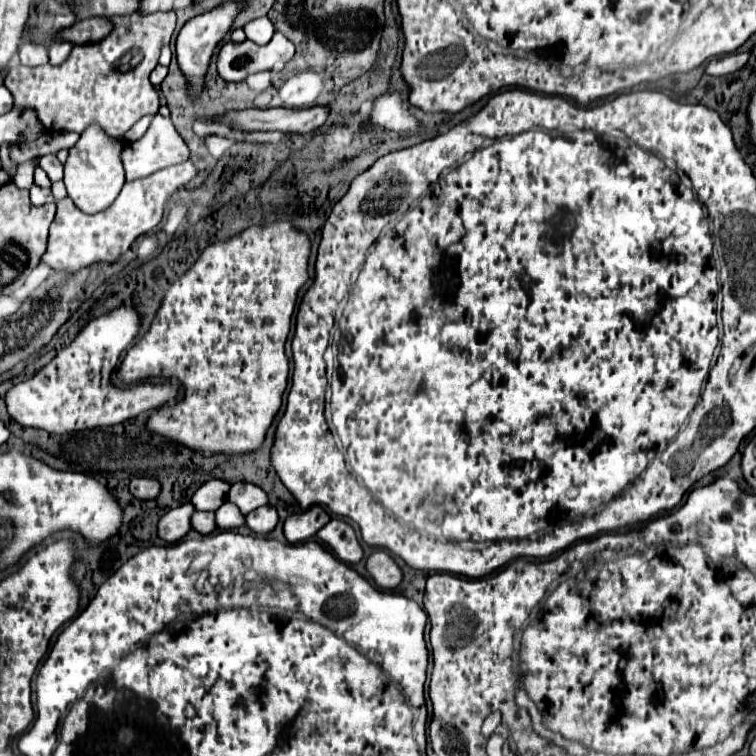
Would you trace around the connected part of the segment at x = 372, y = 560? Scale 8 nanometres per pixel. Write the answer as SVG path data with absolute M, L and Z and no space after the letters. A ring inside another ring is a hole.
M374 550L368 556L366 570L372 576L372 580L384 590L396 588L402 580L402 570L398 568L398 564L384 550Z

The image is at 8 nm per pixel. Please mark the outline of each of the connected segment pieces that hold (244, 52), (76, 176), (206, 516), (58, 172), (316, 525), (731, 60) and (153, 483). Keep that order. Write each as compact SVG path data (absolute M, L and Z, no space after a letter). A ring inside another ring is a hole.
M276 32L266 46L252 40L226 42L218 54L218 74L226 82L242 82L250 74L282 68L294 54L294 42L282 32Z
M98 126L86 128L76 146L70 148L70 156L64 164L64 184L68 196L82 212L96 214L100 210L106 210L120 194L124 186L124 168L120 162L120 150L122 144L116 142L114 138L108 138L108 134L100 132Z
M194 510L192 514L192 528L200 534L210 534L216 530L216 524L214 524L214 512L200 512L200 510Z
M46 154L46 156L42 156L42 158L40 158L40 168L48 174L48 178L50 178L52 182L62 180L62 164L58 162L56 154Z
M314 506L306 512L288 516L284 522L284 536L290 544L304 542L312 538L324 524L328 524L328 520L330 520L330 514L324 508Z
M742 52L742 54L728 54L728 56L720 56L720 58L712 58L706 66L706 74L710 76L726 76L732 74L736 70L740 70L746 62L748 62L750 52Z
M134 478L128 488L130 494L138 500L150 500L160 494L160 482L154 478Z

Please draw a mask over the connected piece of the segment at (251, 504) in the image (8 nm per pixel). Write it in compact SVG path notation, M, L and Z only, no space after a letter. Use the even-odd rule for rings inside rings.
M238 482L238 484L232 484L230 492L228 492L228 500L232 504L236 504L240 508L240 512L246 516L248 512L256 510L258 506L264 506L268 504L268 496L262 488L254 486L254 484L248 484L248 482Z

